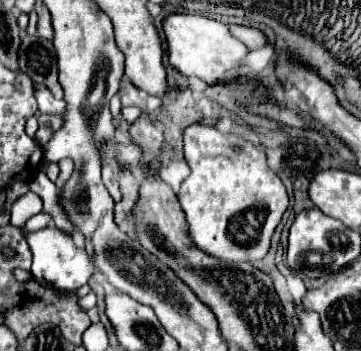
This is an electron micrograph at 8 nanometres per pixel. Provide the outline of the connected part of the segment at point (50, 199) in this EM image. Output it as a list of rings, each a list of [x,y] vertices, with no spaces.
[[[39,171],[28,185],[31,191],[42,198],[43,212],[48,212],[51,215],[54,225],[71,235],[73,225],[59,203],[59,192],[55,183],[44,172]]]

